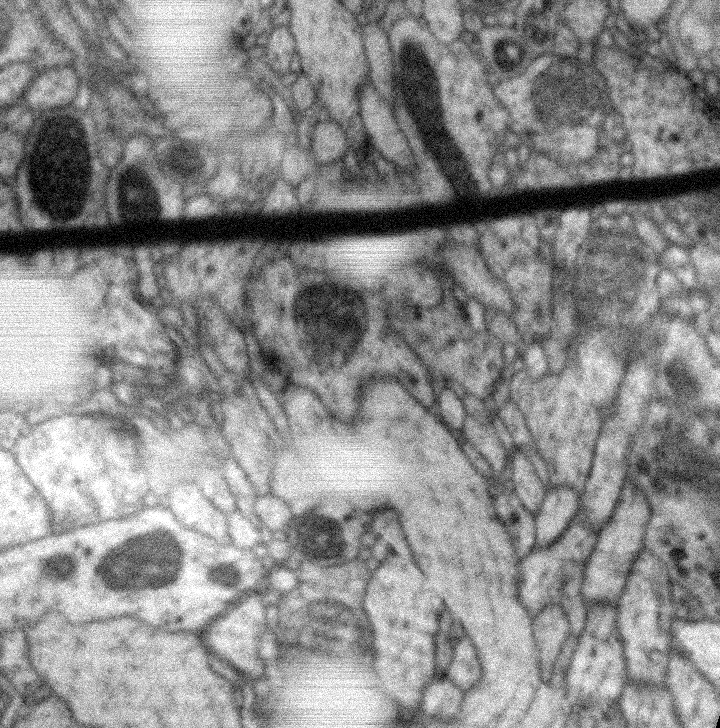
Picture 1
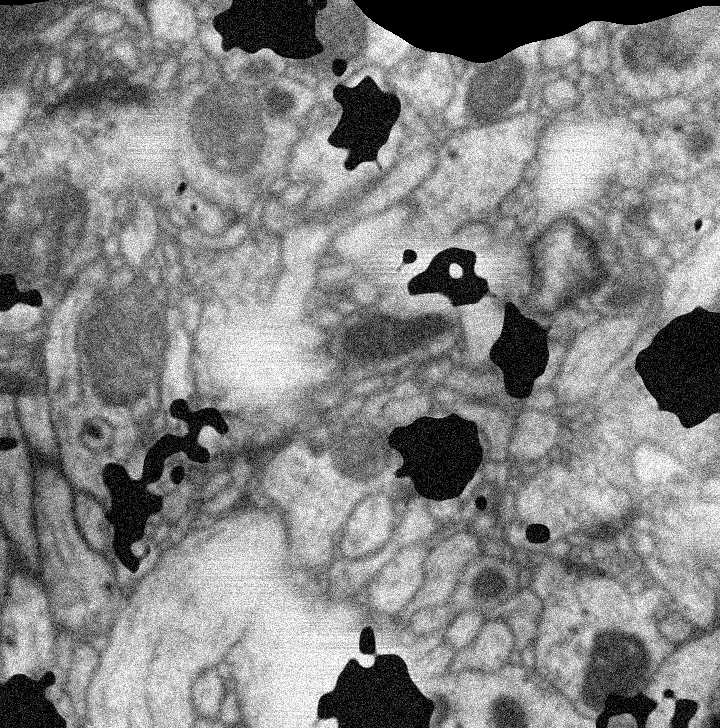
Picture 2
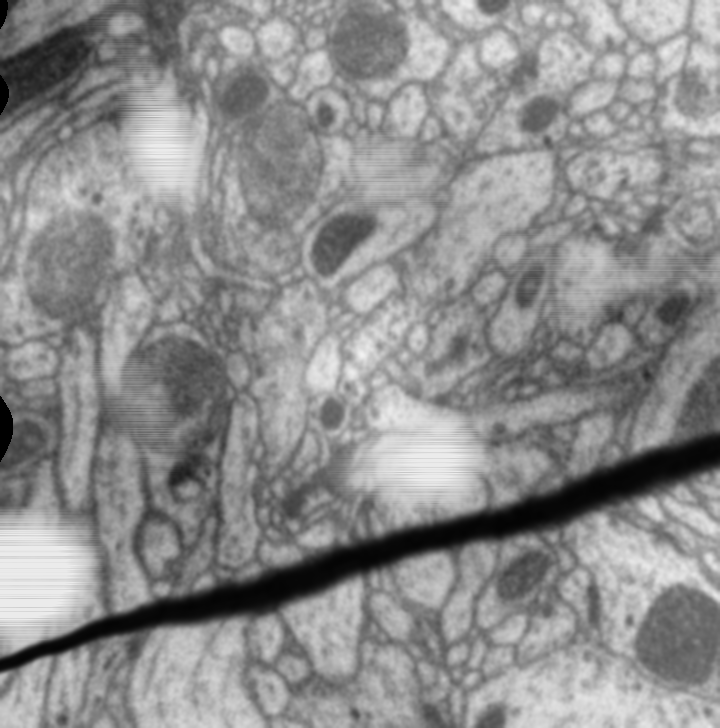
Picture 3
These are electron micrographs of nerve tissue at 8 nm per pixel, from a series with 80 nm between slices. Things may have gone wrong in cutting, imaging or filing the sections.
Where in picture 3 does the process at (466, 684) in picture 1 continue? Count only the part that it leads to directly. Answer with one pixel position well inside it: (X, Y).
(267, 636)

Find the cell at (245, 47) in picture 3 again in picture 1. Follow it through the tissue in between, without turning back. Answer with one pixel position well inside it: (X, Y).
(645, 1)

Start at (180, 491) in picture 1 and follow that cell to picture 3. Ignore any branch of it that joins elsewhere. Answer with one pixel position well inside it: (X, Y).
(551, 627)

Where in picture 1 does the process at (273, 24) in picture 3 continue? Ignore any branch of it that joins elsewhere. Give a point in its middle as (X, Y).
(586, 16)

